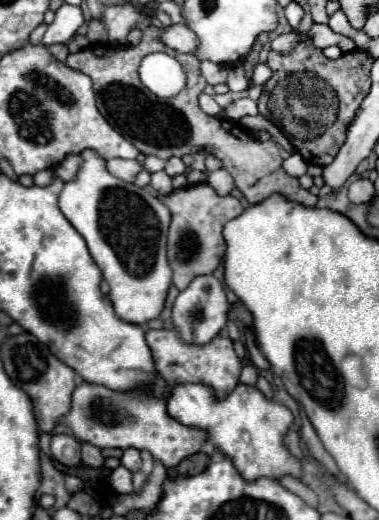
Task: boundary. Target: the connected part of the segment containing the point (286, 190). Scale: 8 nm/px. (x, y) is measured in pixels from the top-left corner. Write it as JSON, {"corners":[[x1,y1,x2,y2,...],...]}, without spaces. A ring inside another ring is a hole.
{"corners":[[148,26,144,28,144,36,138,46,122,48,112,44,94,44,66,58,68,68,74,68,92,78,98,110,102,112,106,122,116,132,126,136,126,140,130,140,146,156,158,156,162,160,168,160,172,156,182,158,184,154,196,154,200,150,214,154,222,160,224,168,232,174,236,188,246,196,250,204,258,204,272,194,282,194,290,202,302,206,316,206,318,198,312,196,308,190,298,188,298,180,282,170,282,160,276,142,254,140,242,126,238,128,230,120,212,118,206,116,206,112,202,112,202,108,198,106,198,94,206,88,206,80,200,72,200,60,194,54,180,54,164,46,158,40,158,34,160,28],[150,52,168,52,174,58,178,58,184,66,188,74,188,86,174,100,160,100,140,84,138,64]]}

